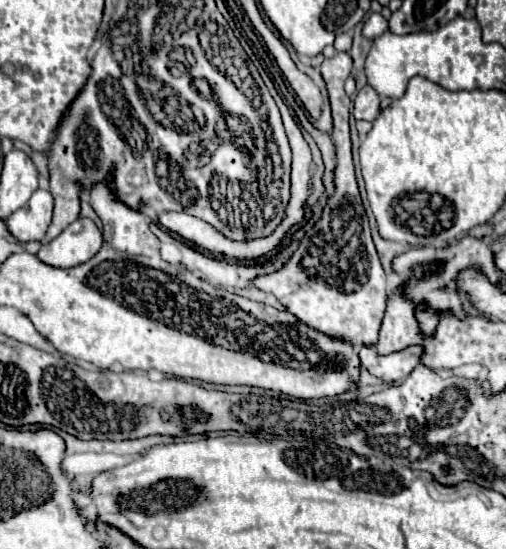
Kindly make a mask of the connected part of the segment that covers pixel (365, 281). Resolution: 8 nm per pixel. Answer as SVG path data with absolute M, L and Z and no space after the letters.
M337 53L331 59L325 59L321 65L321 75L327 83L327 91L329 91L329 101L331 101L331 111L333 111L333 145L341 147L341 179L337 179L337 187L333 193L333 211L327 211L323 215L323 219L327 219L327 223L323 225L321 221L315 223L319 231L323 231L323 267L313 267L319 261L319 241L305 241L299 245L297 255L293 253L289 257L289 261L277 269L275 273L267 273L267 275L259 275L255 279L251 279L253 287L261 289L261 291L269 291L277 297L277 301L291 313L295 315L303 325L331 337L331 339L339 339L349 343L351 347L359 349L359 347L373 347L377 343L377 333L379 333L379 325L381 325L381 317L385 313L385 299L387 299L387 277L385 271L381 267L381 261L377 257L377 249L373 245L371 239L371 231L369 231L369 219L367 213L363 209L361 203L361 195L357 189L357 179L355 179L355 171L353 171L353 157L351 157L351 137L349 137L349 97L343 91L345 79L351 73L351 57L349 53Z

